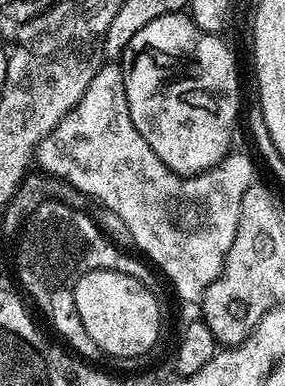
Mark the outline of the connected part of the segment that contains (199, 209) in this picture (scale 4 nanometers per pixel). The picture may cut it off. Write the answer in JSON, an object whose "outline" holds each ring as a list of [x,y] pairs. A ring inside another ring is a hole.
{"outline":[[[118,64],[102,66],[72,112],[39,144],[36,162],[45,173],[67,178],[95,202],[108,204],[108,208],[128,224],[134,246],[143,250],[141,253],[161,271],[172,290],[174,285],[175,292],[184,301],[194,304],[201,303],[207,288],[222,275],[222,265],[226,263],[240,224],[240,200],[244,200],[244,192],[248,192],[256,180],[253,160],[237,152],[227,154],[217,166],[203,174],[183,176],[169,170],[160,156],[152,152],[148,140],[136,132],[136,124],[132,124],[126,99],[126,75]]]}

